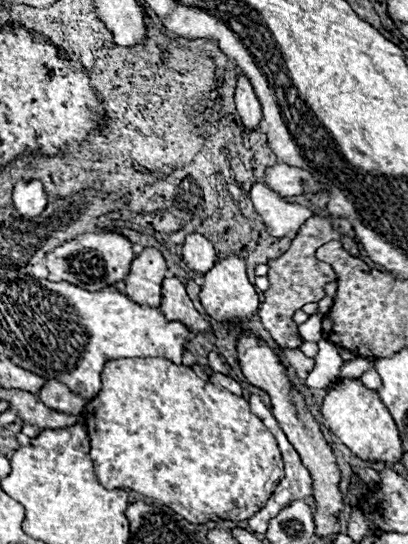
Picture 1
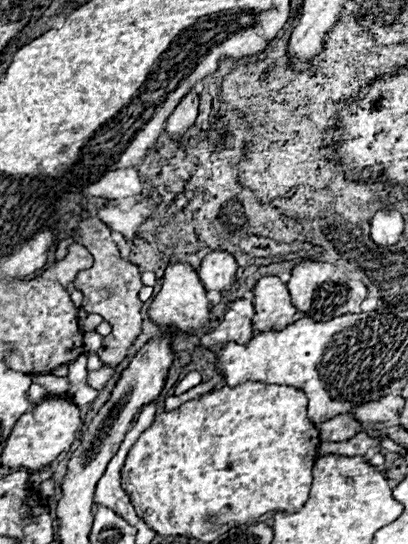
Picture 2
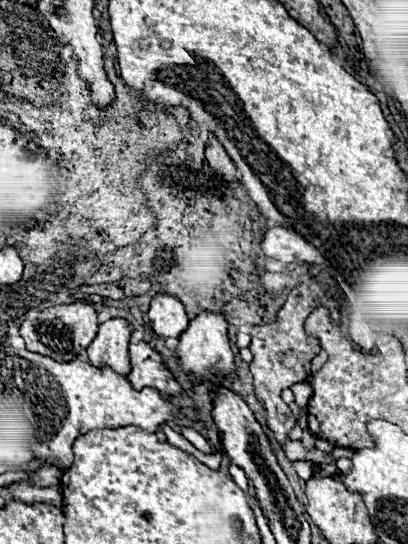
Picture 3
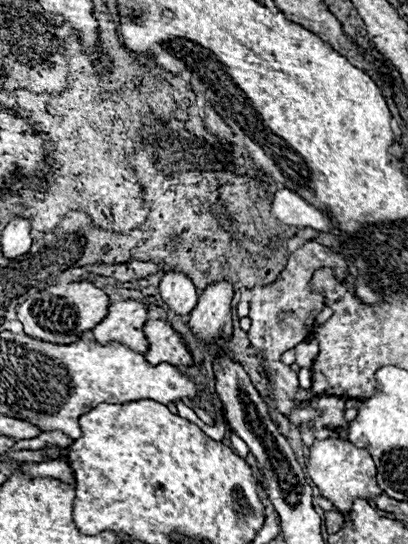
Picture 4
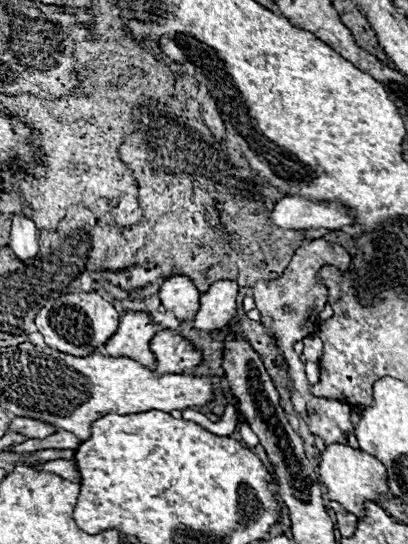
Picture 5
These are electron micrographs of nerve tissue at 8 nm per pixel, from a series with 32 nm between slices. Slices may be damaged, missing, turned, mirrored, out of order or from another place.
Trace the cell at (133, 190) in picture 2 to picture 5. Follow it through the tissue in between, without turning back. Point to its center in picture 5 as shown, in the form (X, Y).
(295, 212)

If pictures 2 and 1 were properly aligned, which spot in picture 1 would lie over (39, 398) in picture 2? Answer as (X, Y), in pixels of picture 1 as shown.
(364, 383)

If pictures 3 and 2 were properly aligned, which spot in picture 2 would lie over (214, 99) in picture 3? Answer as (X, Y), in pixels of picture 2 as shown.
(194, 49)

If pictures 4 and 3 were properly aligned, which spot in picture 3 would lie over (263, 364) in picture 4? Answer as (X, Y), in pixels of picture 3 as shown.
(264, 397)

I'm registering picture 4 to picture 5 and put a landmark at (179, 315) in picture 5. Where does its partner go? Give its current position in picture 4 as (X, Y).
(175, 305)

